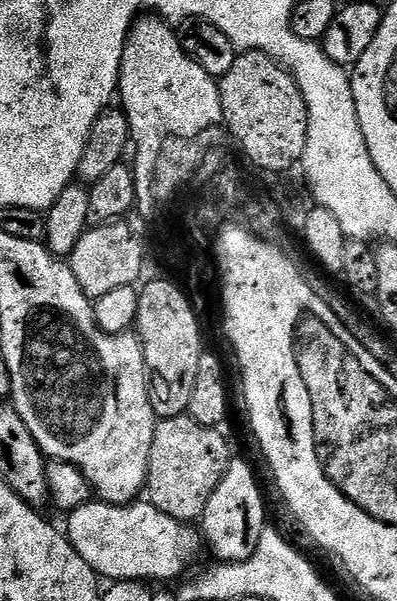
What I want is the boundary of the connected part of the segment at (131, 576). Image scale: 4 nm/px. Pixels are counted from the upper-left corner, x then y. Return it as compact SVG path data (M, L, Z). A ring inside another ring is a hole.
M91 499L84 507L76 507L65 518L64 532L72 547L94 568L99 578L107 582L141 581L143 583L170 583L194 561L200 537L189 524L164 515L149 503L110 505L106 501Z

